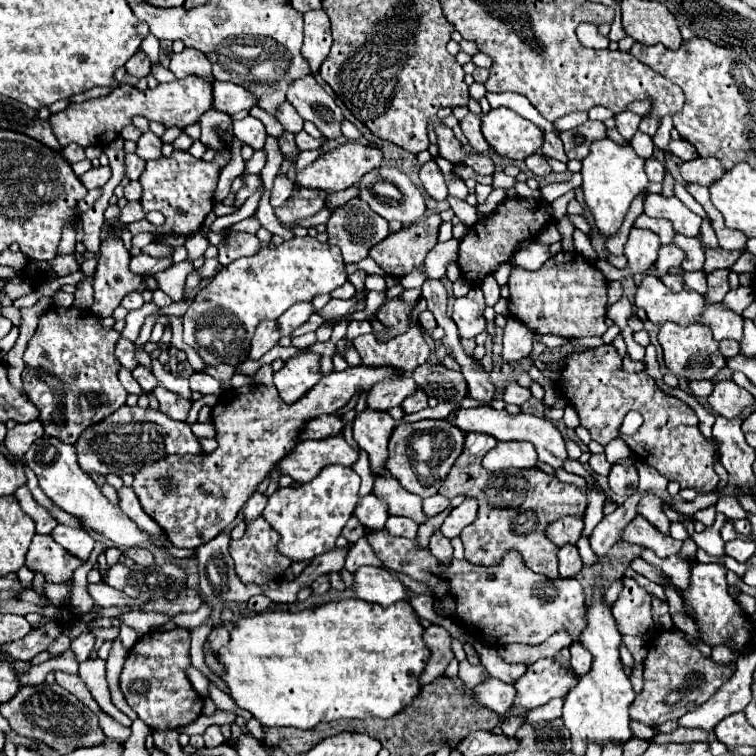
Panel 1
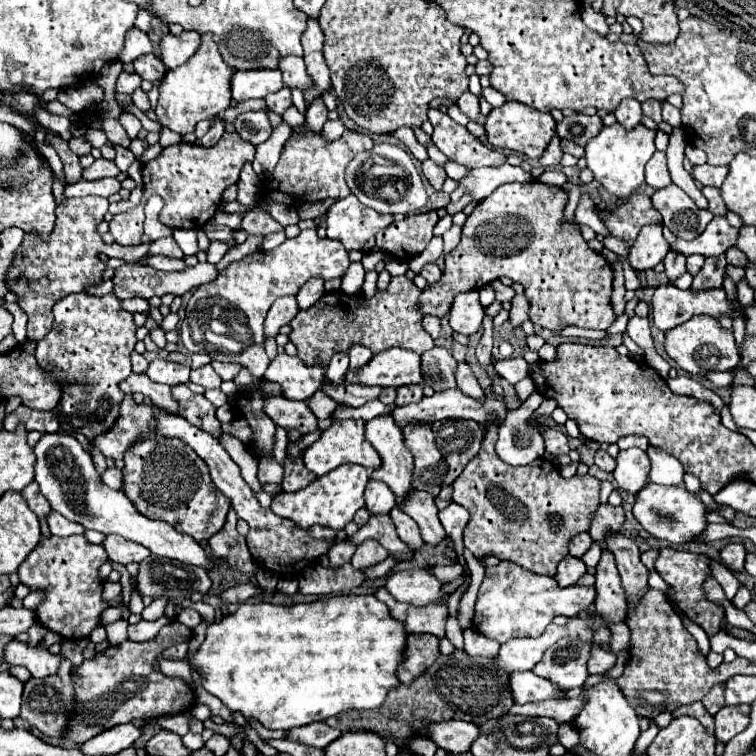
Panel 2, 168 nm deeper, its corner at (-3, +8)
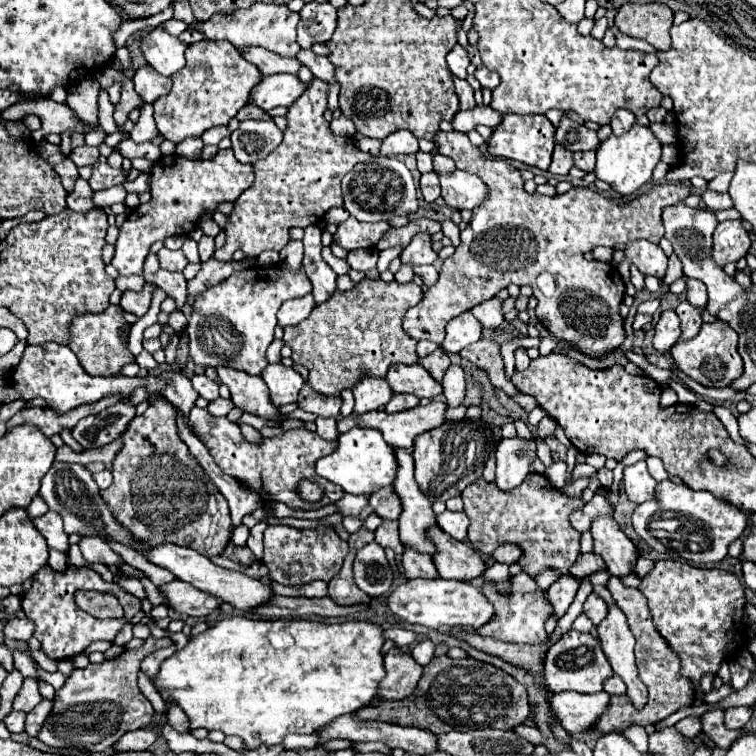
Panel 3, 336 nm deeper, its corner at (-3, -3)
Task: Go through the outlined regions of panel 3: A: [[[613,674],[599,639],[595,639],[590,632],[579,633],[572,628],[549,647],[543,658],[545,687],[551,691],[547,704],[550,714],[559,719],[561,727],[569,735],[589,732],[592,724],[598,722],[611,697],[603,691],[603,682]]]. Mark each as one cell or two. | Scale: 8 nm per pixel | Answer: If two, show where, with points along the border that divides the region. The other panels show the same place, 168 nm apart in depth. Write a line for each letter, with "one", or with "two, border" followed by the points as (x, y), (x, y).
A: two, border (602, 690), (593, 693), (575, 692), (573, 690), (551, 692)

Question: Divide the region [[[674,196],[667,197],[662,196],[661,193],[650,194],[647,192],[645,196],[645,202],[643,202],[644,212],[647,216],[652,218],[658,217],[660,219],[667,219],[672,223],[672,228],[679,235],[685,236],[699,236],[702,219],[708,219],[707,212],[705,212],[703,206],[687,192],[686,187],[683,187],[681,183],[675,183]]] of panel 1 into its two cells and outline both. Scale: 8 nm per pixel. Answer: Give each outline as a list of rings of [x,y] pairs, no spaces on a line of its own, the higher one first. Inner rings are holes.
[[[675,183],[674,186],[675,197],[682,200],[683,204],[685,204],[691,212],[700,216],[701,219],[708,219],[707,212],[705,212],[703,206],[701,206],[701,204],[699,204],[699,202],[697,202],[689,192],[687,192],[686,187],[683,187],[683,184]]]
[[[647,192],[643,202],[644,212],[652,218],[667,219],[672,223],[672,228],[679,235],[699,236],[702,219],[691,212],[682,200],[675,196],[662,196],[661,193],[650,194]]]

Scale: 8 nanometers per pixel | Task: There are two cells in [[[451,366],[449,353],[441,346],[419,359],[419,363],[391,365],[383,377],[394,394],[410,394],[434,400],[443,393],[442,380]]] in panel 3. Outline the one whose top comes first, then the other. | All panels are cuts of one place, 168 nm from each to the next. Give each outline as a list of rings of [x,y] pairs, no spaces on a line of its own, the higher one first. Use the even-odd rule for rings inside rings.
[[[438,346],[438,349],[430,353],[430,355],[426,355],[424,358],[419,359],[419,363],[430,373],[434,382],[438,384],[442,383],[446,371],[448,371],[451,366],[449,353],[444,351],[441,346]]]
[[[420,363],[391,365],[383,378],[394,394],[410,394],[418,399],[426,397],[434,400],[443,393],[442,385],[434,382]]]

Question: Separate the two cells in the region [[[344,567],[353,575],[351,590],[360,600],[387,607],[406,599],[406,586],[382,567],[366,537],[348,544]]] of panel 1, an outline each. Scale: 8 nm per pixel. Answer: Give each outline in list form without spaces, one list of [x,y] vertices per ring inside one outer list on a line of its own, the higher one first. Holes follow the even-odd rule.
[[[364,537],[357,540],[357,542],[348,544],[344,567],[348,572],[353,573],[358,568],[366,565],[382,567],[379,559],[375,557],[371,545]]]
[[[366,565],[358,568],[352,575],[351,590],[360,600],[387,607],[406,599],[406,586],[384,567]]]

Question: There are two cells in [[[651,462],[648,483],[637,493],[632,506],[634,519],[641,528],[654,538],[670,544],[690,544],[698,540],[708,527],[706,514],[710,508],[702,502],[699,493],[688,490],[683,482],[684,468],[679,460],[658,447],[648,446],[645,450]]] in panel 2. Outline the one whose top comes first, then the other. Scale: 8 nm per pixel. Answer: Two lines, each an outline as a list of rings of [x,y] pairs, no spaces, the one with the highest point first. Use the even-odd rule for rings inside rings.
[[[648,446],[645,450],[651,462],[649,483],[675,485],[683,481],[684,468],[679,460],[658,447]]]
[[[683,481],[675,485],[658,485],[648,482],[637,493],[632,506],[634,519],[641,524],[645,532],[674,545],[690,544],[698,540],[709,525],[706,514],[710,511],[710,508],[702,502],[699,493],[688,490]]]

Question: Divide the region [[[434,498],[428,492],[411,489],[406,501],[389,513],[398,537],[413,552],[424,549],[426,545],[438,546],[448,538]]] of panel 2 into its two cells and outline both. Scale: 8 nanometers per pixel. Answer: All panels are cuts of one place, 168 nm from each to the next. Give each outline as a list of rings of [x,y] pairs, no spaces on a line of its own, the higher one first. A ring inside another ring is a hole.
[[[411,489],[406,501],[397,505],[402,512],[416,521],[425,545],[431,547],[438,546],[448,538],[447,532],[438,517],[439,509],[434,503],[434,498],[428,492]]]
[[[398,507],[393,508],[389,514],[391,520],[394,521],[394,527],[396,527],[400,540],[402,540],[406,546],[409,546],[413,552],[424,549],[426,545],[416,521],[410,518],[410,516],[407,516],[407,514],[402,512]]]

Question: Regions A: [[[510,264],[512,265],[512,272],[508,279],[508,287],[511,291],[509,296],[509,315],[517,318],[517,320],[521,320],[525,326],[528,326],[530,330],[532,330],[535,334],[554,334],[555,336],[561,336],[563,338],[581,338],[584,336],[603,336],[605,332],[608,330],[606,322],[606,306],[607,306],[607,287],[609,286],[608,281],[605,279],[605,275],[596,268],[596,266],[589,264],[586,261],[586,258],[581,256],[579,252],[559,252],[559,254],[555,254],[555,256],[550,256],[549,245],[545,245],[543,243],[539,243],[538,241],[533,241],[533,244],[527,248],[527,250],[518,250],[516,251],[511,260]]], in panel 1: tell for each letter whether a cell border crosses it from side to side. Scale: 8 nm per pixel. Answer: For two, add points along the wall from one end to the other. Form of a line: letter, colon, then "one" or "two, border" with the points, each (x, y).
A: two, border (550, 256), (535, 270), (525, 269), (516, 265), (512, 266)

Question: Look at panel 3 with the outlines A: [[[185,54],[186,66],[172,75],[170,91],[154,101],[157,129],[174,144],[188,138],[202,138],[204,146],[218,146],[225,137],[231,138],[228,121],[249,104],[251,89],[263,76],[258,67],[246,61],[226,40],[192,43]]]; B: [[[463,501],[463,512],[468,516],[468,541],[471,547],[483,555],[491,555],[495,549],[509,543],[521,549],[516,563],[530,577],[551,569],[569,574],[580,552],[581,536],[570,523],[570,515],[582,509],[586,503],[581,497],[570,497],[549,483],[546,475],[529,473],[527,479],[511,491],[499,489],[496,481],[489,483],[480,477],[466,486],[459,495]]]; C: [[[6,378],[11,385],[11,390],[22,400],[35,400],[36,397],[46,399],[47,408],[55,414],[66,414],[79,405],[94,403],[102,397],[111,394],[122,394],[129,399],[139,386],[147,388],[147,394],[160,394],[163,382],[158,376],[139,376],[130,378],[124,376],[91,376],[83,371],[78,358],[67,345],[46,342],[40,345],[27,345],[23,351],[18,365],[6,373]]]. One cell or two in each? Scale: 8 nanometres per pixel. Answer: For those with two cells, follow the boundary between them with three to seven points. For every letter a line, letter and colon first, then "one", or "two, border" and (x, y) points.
A: two, border (226, 126), (224, 124), (211, 126), (201, 137)
B: one
C: one

